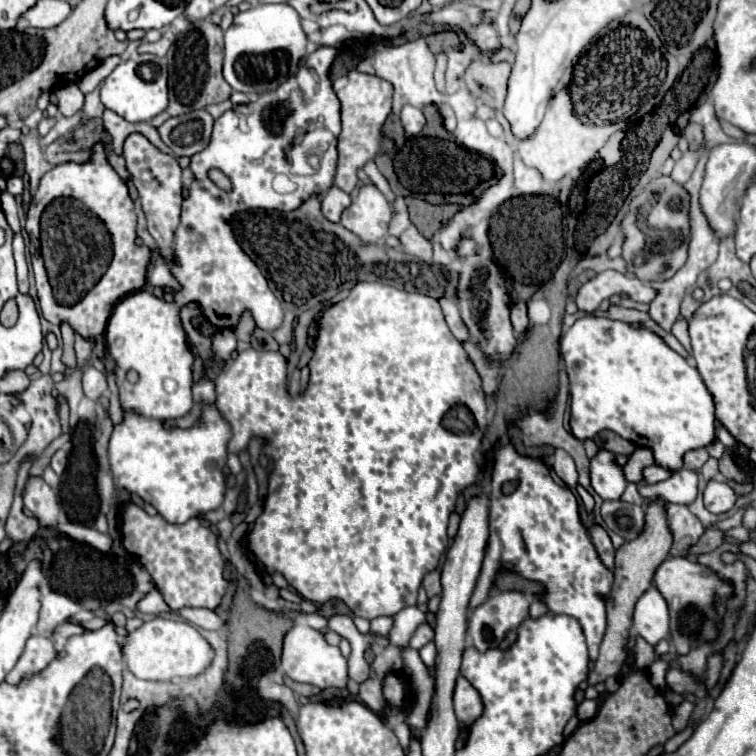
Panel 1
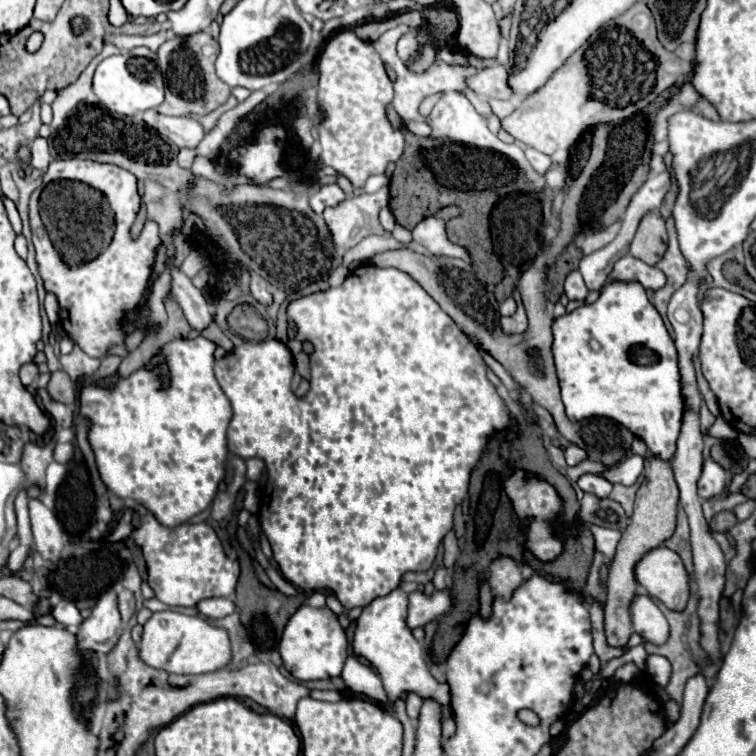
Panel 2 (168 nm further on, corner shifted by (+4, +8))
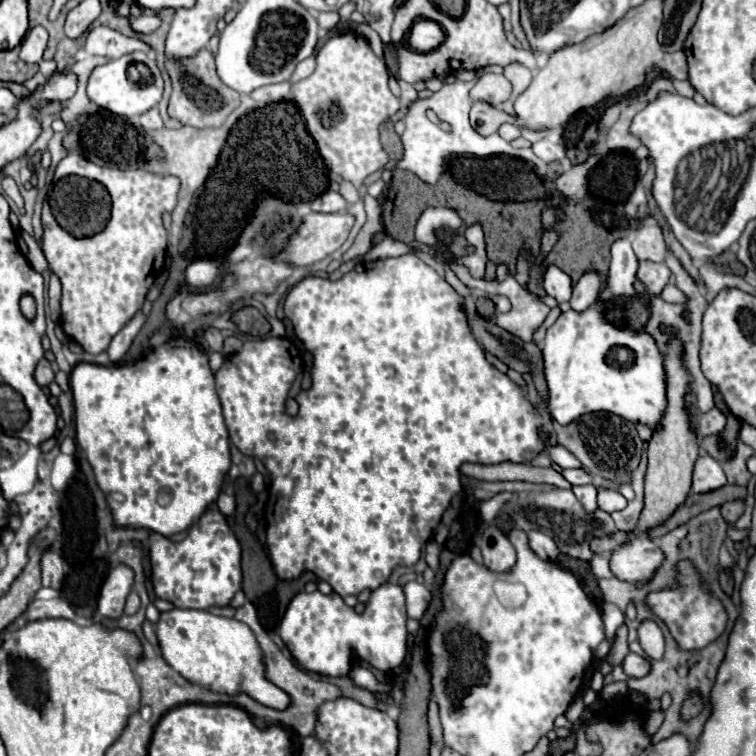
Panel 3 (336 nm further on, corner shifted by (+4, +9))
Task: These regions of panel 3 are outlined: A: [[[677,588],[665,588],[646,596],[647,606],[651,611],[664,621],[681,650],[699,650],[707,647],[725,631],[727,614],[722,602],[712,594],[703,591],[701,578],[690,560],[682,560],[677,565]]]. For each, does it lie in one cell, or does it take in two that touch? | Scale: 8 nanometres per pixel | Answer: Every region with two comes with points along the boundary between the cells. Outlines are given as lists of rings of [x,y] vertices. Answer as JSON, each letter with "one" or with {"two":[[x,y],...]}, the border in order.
{"A":"one"}

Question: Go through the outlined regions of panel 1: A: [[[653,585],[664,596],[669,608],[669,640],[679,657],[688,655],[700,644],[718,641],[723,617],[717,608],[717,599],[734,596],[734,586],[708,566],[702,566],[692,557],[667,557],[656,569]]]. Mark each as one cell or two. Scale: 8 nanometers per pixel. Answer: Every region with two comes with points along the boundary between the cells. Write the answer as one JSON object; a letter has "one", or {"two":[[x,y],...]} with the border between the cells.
{"A":"one"}

